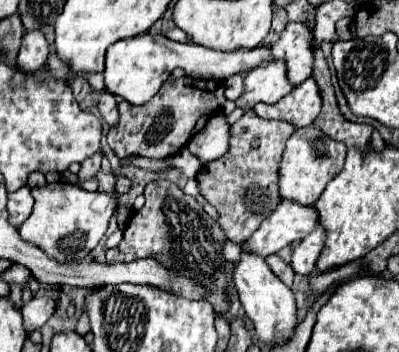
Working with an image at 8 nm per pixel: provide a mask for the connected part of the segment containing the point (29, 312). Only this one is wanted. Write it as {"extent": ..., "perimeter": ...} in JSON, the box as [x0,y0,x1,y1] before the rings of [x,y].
{"extent":[22,296,56,334],"perimeter":[[[36,296],[30,302],[22,306],[22,316],[24,316],[24,330],[26,334],[32,334],[34,330],[40,330],[48,318],[54,314],[56,304],[50,296]]]}

